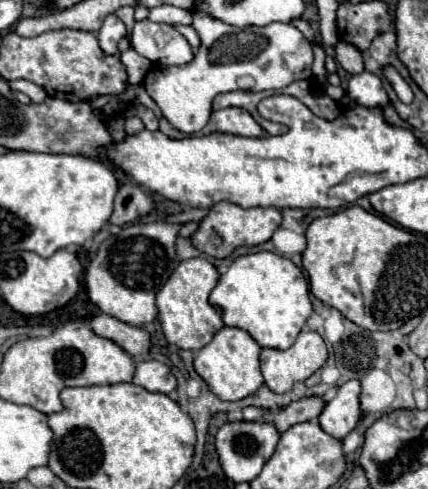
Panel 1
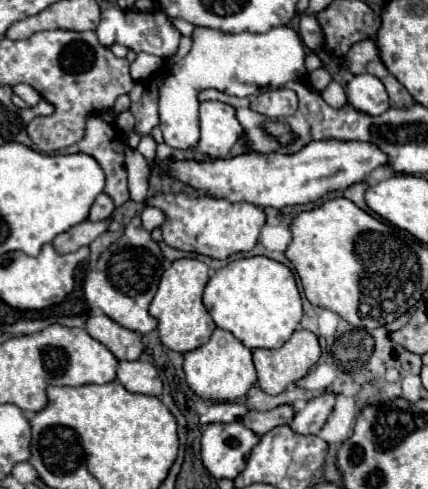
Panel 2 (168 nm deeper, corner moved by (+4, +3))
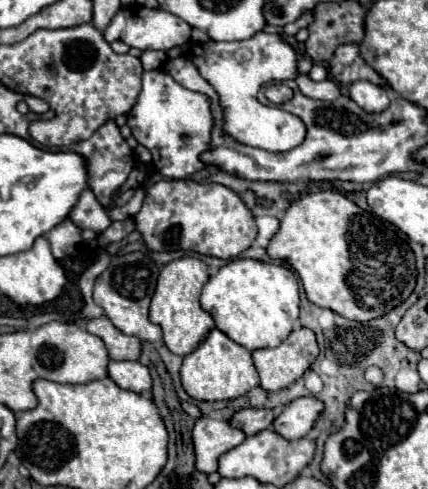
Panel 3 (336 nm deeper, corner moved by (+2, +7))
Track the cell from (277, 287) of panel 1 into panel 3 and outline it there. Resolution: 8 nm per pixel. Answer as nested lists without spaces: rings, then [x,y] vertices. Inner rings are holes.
[[[237,258],[209,278],[201,292],[201,308],[239,346],[247,350],[275,348],[289,336],[299,316],[299,284],[285,266]]]

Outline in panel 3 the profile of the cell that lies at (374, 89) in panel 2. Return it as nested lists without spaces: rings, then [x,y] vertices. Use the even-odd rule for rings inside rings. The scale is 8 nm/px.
[[[359,80],[359,82],[351,84],[349,96],[367,112],[383,112],[389,106],[389,96],[387,96],[385,88],[375,86],[367,80]]]

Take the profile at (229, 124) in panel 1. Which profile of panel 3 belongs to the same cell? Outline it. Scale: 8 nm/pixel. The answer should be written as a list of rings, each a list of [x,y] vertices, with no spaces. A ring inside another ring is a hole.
[[[163,70],[143,72],[143,90],[127,116],[127,126],[139,144],[153,154],[153,168],[167,178],[187,178],[205,168],[199,154],[209,148],[213,118],[209,98],[177,84]]]

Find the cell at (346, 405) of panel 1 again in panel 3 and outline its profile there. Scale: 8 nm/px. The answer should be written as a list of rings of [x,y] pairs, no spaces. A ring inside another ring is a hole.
[[[297,398],[289,402],[273,420],[273,430],[285,440],[299,440],[307,436],[313,422],[319,418],[323,404],[317,398]]]

